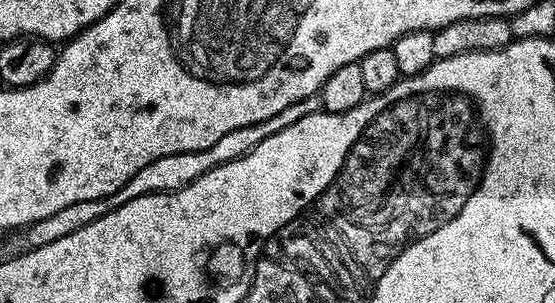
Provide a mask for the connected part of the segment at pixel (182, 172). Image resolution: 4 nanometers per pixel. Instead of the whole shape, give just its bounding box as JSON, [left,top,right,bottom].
[105,93,320,209]

